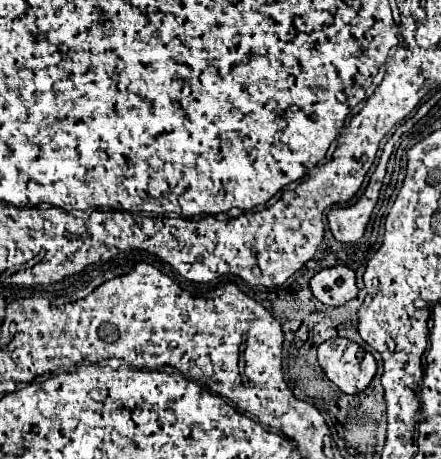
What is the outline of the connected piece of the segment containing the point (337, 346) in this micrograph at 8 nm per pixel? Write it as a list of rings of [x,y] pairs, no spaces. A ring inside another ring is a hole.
[[[339,336],[319,346],[319,366],[347,394],[365,390],[377,372],[377,360],[371,352]]]

